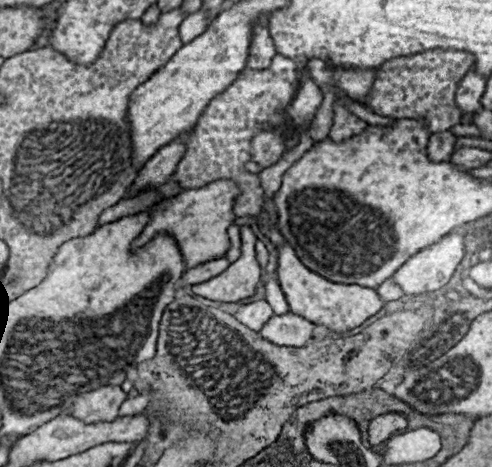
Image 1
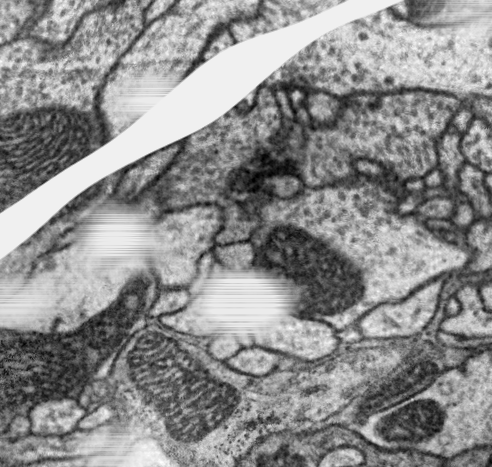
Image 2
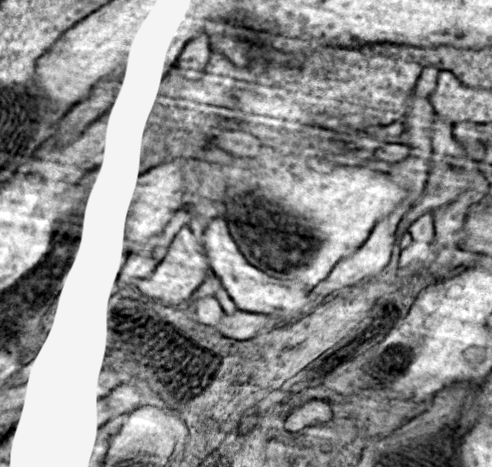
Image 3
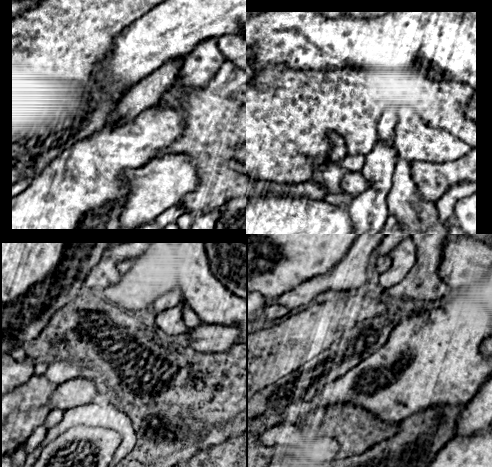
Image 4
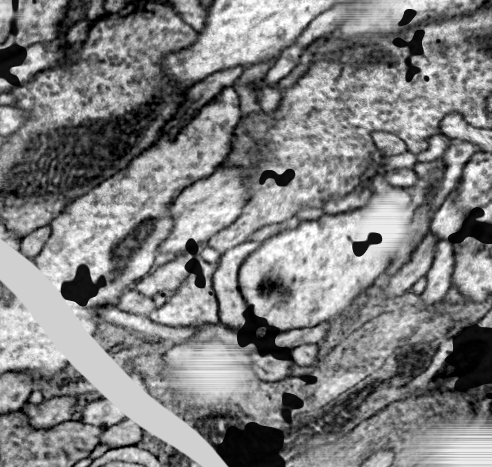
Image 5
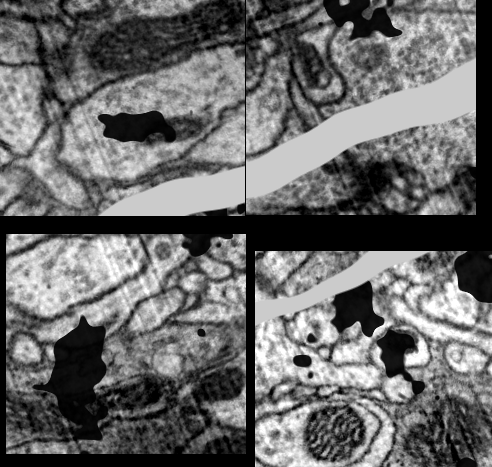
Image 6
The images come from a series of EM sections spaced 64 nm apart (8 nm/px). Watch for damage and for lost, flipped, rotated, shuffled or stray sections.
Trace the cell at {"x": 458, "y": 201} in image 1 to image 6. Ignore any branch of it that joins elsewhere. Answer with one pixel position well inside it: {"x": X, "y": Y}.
{"x": 63, "y": 272}

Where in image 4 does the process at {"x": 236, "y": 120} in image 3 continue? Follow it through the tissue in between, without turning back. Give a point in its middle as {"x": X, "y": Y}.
{"x": 275, "y": 127}

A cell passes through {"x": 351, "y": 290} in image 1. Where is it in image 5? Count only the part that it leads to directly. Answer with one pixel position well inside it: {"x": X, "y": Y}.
{"x": 233, "y": 313}

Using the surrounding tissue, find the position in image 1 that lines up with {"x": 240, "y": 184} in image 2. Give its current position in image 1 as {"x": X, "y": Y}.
{"x": 266, "y": 154}

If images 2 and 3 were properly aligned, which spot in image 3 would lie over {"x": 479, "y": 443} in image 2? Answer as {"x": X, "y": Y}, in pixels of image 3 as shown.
{"x": 448, "y": 386}

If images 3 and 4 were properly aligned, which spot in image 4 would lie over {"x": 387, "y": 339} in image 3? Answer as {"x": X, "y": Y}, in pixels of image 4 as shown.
{"x": 361, "y": 363}

